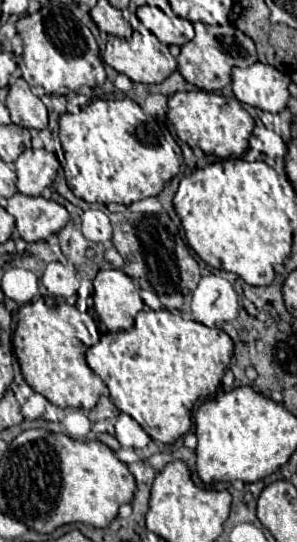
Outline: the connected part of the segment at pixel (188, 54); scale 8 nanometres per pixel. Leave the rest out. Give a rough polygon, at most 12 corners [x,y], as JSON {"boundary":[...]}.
{"boundary":[[194,23],[178,71],[204,91],[230,83],[232,67],[258,61],[234,25]]}

